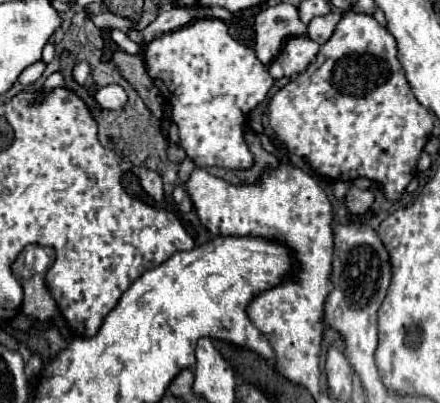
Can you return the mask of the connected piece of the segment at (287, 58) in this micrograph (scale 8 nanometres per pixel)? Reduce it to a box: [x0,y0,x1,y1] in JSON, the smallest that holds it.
[270,36,320,80]

